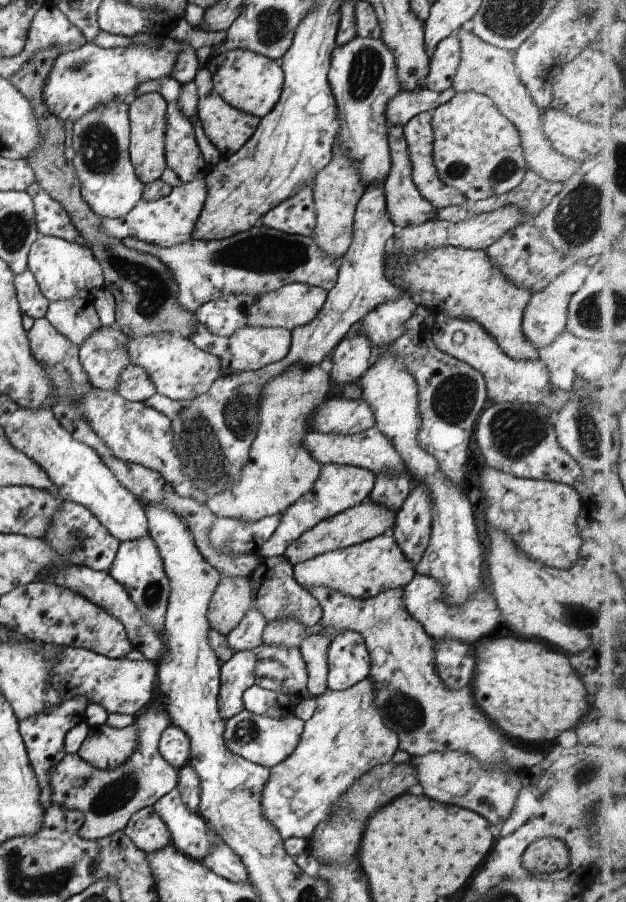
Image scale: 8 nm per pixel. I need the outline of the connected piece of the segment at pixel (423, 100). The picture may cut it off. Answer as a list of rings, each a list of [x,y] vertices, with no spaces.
[[[453,86],[439,93],[428,88],[418,89],[417,91],[402,90],[387,104],[386,120],[390,126],[404,126],[417,114],[433,111],[450,101],[456,93]]]

